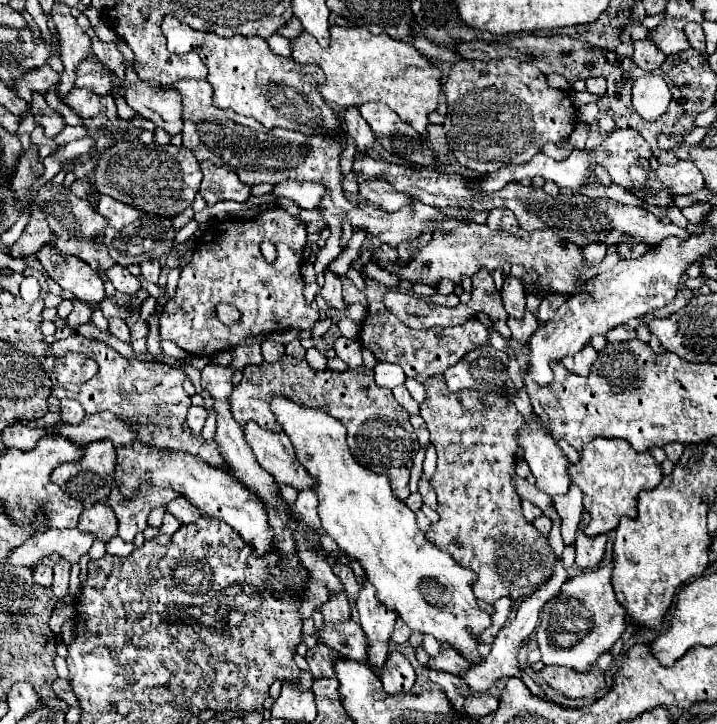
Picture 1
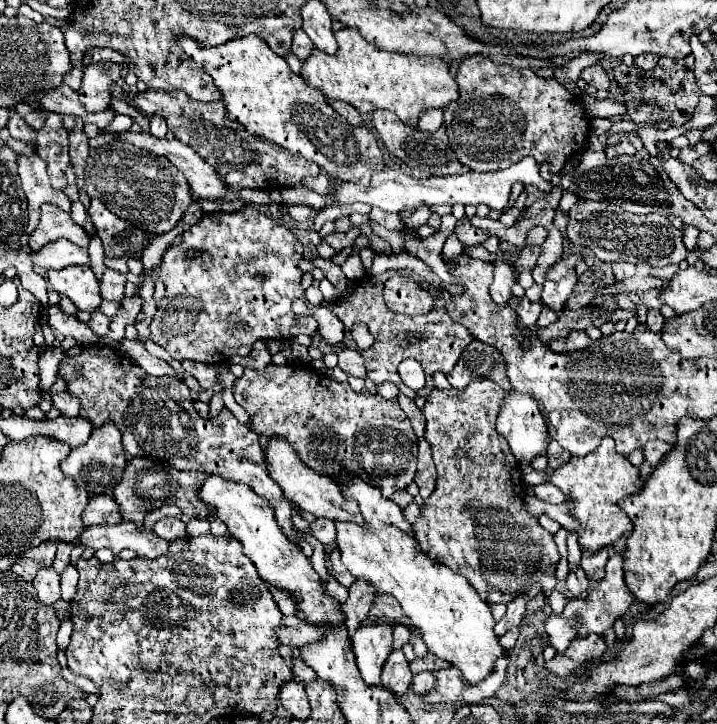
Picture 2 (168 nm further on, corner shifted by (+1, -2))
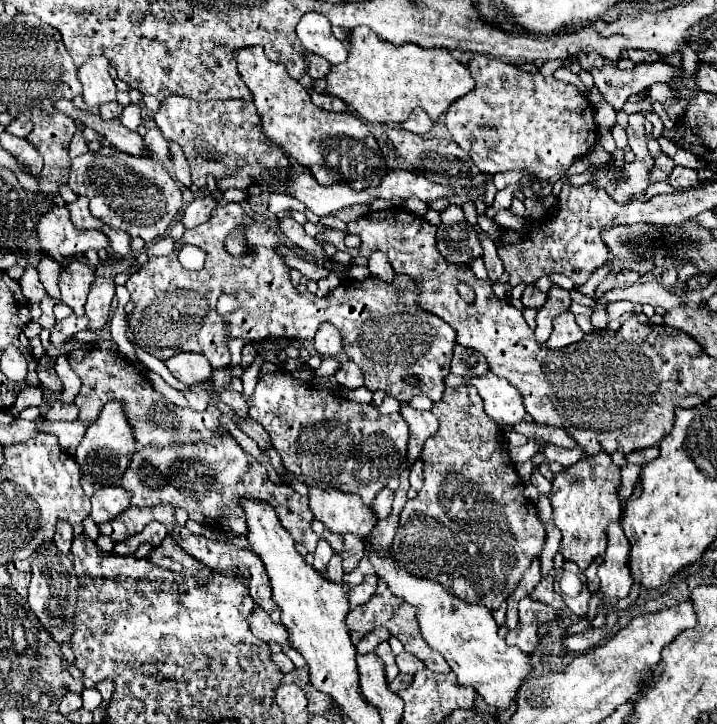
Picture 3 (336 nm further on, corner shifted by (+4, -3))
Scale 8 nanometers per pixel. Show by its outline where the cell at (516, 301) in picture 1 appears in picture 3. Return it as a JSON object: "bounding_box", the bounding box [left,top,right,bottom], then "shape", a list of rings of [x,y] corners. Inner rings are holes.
{"bounding_box":[478,233,504,281],"shape":[[[478,233],[478,239],[480,239],[480,245],[484,249],[484,255],[482,255],[482,261],[486,265],[486,271],[490,275],[490,281],[498,281],[498,277],[504,273],[504,265],[496,253],[496,245],[492,241],[492,237],[488,233]]]}

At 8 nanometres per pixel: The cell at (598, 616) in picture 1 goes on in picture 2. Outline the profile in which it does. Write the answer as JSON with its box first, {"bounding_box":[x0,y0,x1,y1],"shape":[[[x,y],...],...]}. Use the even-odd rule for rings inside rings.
{"bounding_box":[545,554,633,654],"shape":[[[613,554],[607,560],[607,566],[605,566],[605,578],[599,580],[589,594],[569,598],[567,604],[565,604],[565,610],[561,614],[555,614],[555,612],[549,614],[549,618],[545,620],[545,632],[549,636],[549,644],[555,648],[557,654],[563,654],[575,638],[583,638],[583,636],[589,636],[589,634],[603,636],[603,632],[613,628],[615,620],[623,618],[623,614],[629,610],[633,596],[625,588],[621,564],[623,564],[621,554]]]}

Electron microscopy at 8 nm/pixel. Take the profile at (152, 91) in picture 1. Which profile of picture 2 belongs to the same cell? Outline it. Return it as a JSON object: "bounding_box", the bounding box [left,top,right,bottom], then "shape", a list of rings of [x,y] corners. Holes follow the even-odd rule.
{"bounding_box":[149,114,167,138],"shape":[[[153,114],[153,116],[149,116],[149,122],[151,122],[151,134],[155,138],[165,138],[165,134],[167,134],[167,120],[163,116],[159,116],[159,114]]]}

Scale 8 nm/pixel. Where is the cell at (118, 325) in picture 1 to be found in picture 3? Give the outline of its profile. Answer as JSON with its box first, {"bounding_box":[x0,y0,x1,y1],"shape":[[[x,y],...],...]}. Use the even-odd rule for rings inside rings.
{"bounding_box":[50,317,86,345],"shape":[[[66,317],[62,321],[56,321],[56,325],[50,329],[50,343],[52,345],[62,345],[62,343],[68,343],[74,339],[74,335],[78,331],[84,331],[86,329],[86,317]]]}

